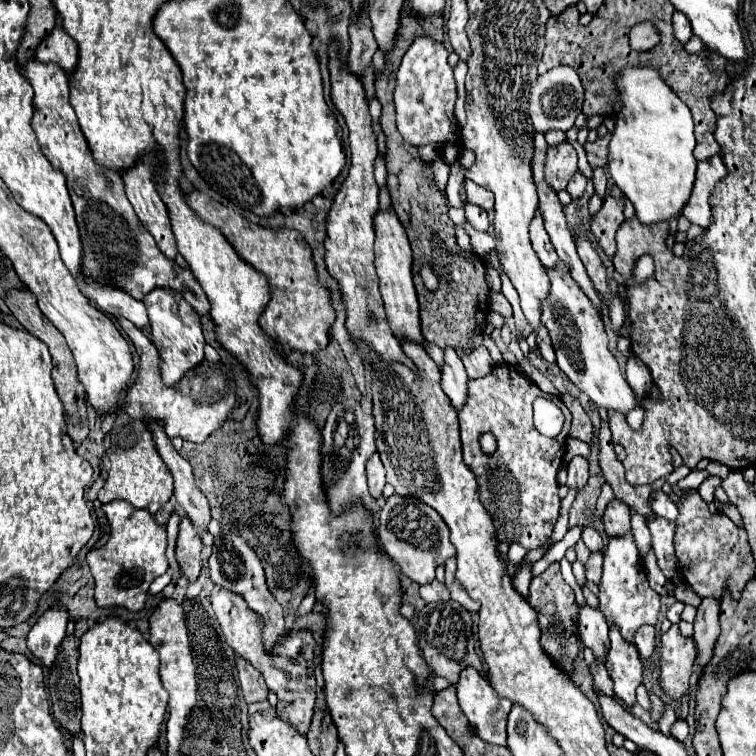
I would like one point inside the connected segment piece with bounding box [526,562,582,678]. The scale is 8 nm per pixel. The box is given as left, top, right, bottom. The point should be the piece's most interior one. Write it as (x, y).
(557, 610)

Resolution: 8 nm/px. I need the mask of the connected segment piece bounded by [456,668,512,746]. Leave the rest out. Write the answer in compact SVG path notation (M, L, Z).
M466 668L456 684L462 712L476 726L478 736L490 744L506 746L506 716L512 702L500 698L490 682L474 668Z

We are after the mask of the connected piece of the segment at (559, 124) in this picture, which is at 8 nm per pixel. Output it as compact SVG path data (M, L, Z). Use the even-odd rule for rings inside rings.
M558 66L542 76L532 84L530 88L530 118L536 128L536 132L548 132L548 130L570 130L574 126L576 116L582 112L584 102L584 90L582 82L578 78L576 70L570 70L570 66Z

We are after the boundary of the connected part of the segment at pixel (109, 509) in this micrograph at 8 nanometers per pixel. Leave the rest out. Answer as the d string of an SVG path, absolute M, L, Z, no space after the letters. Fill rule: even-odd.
M110 502L102 506L104 514L110 522L110 538L108 542L88 552L86 564L96 580L96 604L106 606L126 606L132 612L140 612L148 598L148 586L156 576L162 576L168 570L166 562L166 528L160 526L148 510L140 510L130 506L128 502Z

